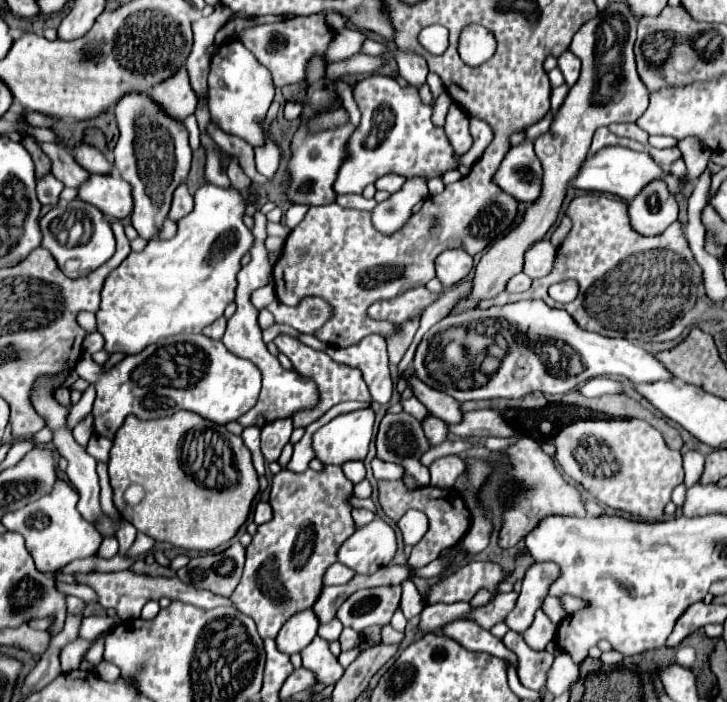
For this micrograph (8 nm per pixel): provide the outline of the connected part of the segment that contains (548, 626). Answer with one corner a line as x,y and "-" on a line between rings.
538,609
536,611
536,617
534,617
534,623
524,633
526,643
532,649
542,651
542,649
546,649
548,641
552,641
554,637
556,637
556,625
548,619
548,615
542,609

